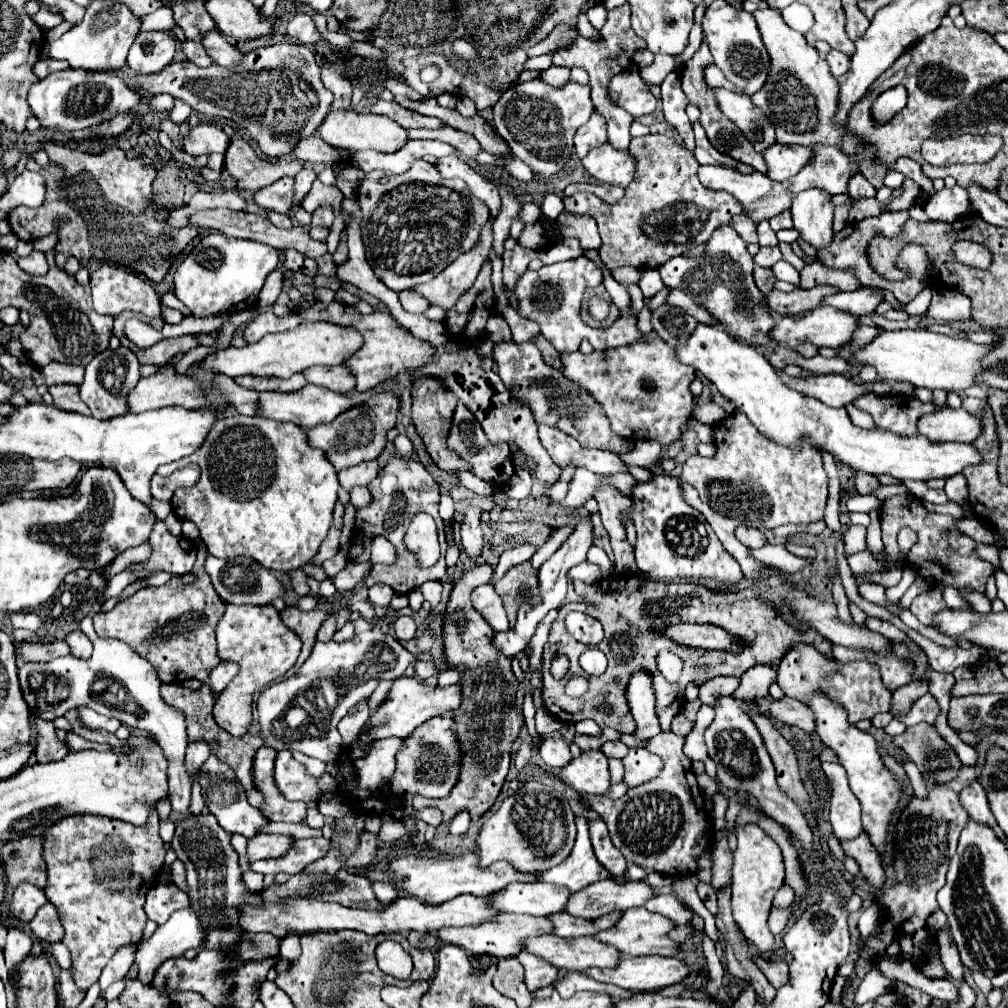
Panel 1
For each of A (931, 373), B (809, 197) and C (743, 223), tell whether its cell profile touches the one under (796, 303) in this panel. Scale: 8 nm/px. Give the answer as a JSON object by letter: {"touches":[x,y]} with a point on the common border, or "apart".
{"A":"apart","B":"apart","C":"apart"}

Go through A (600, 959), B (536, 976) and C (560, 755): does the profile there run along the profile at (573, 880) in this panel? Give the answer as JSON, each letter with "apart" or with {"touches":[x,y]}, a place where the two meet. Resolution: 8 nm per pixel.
{"A":"apart","B":"apart","C":"apart"}

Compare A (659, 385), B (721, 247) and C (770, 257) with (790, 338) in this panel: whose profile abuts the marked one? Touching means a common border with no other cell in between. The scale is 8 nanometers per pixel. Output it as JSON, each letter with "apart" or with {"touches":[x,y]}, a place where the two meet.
{"A":"apart","B":{"touches":[770,331]},"C":"apart"}

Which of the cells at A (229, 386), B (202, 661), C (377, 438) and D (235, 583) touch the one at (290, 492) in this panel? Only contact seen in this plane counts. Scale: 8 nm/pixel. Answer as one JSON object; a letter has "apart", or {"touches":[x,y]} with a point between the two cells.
{"A":{"touches":[245,414]},"B":{"touches":[206,548]},"C":{"touches":[322,451]},"D":{"touches":[242,555]}}

